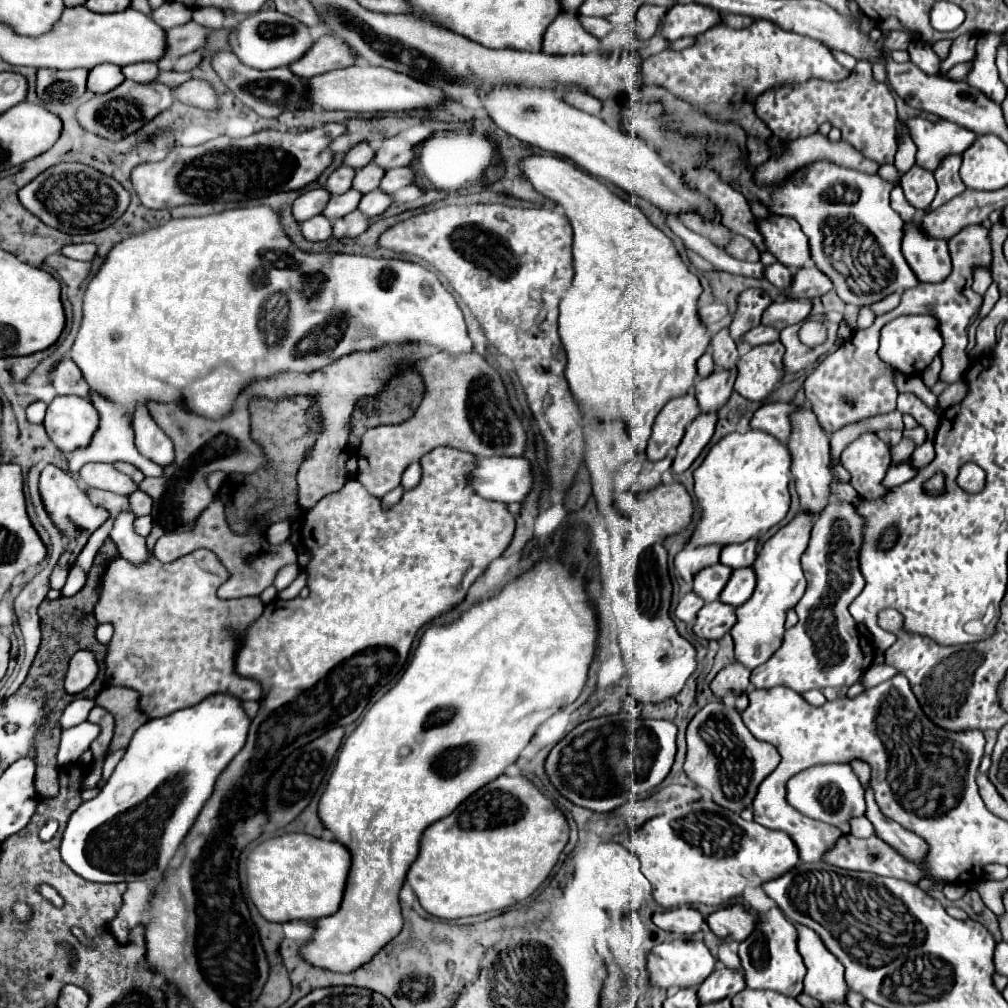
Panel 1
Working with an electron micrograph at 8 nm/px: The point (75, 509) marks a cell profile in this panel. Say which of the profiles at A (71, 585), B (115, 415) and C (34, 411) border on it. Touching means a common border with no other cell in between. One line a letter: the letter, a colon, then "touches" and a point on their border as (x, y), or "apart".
A: touches (66, 576)
B: touches (71, 474)
C: apart

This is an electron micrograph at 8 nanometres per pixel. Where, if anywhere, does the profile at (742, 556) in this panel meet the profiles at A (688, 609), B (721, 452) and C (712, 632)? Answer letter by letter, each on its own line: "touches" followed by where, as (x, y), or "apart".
A: apart
B: touches (738, 543)
C: apart

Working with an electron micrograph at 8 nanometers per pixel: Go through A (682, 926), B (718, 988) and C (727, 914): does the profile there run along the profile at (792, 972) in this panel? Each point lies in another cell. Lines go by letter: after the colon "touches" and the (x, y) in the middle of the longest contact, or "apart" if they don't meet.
A: apart
B: touches (744, 977)
C: touches (751, 931)

